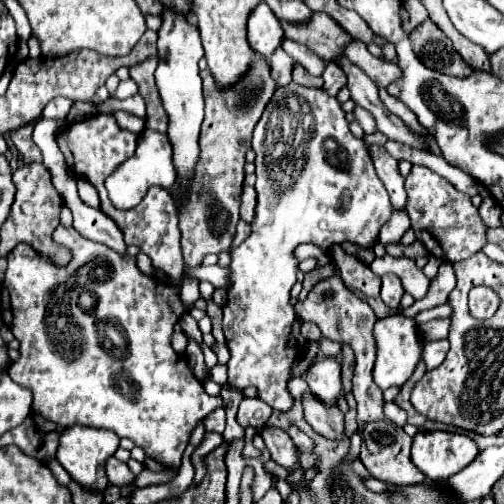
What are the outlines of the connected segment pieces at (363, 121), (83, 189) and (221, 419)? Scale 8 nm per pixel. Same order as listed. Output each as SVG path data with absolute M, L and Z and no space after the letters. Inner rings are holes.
M355 105L353 115L355 115L357 123L361 125L361 129L363 129L365 133L375 133L375 131L377 131L377 129L375 129L375 119L373 119L373 115L367 113L365 109L359 109L359 105Z
M77 177L77 187L79 187L79 197L91 205L91 207L99 207L99 195L95 191L95 187L85 179L85 177Z
M224 407L217 408L204 421L206 431L215 431L222 434L226 426L226 412Z

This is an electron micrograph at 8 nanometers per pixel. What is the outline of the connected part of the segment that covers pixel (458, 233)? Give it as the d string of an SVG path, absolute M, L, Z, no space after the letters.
M413 165L411 173L405 179L407 189L407 213L411 217L411 227L417 235L417 239L423 239L423 245L429 249L429 253L455 263L463 261L471 255L475 255L485 243L485 231L477 209L471 203L471 197L467 193L457 191L449 181L433 173L431 169L423 165Z

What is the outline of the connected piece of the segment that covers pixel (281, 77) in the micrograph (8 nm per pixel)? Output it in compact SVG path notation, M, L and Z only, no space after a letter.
M277 49L273 55L271 55L271 75L273 79L277 81L277 85L287 85L287 81L291 81L291 69L293 69L293 59L283 51L283 49Z

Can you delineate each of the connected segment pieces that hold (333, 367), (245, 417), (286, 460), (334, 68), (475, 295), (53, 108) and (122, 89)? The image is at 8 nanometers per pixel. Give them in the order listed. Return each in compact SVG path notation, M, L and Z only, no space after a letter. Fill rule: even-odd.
M319 355L305 373L305 381L325 405L335 405L341 395L341 363L337 357Z
M245 397L239 405L239 411L237 411L237 423L241 427L261 429L267 423L269 415L271 415L271 407L265 401L259 401L257 397L255 399Z
M263 427L261 429L261 437L263 437L267 449L271 451L273 461L277 465L293 469L293 473L289 475L287 481L293 483L293 485L297 485L297 491L303 491L305 485L299 485L299 481L303 477L303 471L299 469L299 463L297 463L299 453L297 453L291 437L283 429L279 429L279 427Z
M329 63L329 65L325 67L323 79L325 79L323 89L325 89L327 93L331 93L331 95L337 95L337 91L347 85L347 75L339 69L337 63Z
M475 287L469 293L469 313L475 319L489 319L499 307L499 297L489 287Z
M55 97L53 101L47 103L47 107L43 109L43 117L45 119L65 119L69 109L71 109L73 101L65 99L65 97Z
M127 79L127 81L121 81L117 91L113 93L113 97L117 99L127 99L127 97L133 97L137 93L137 83L133 79Z

